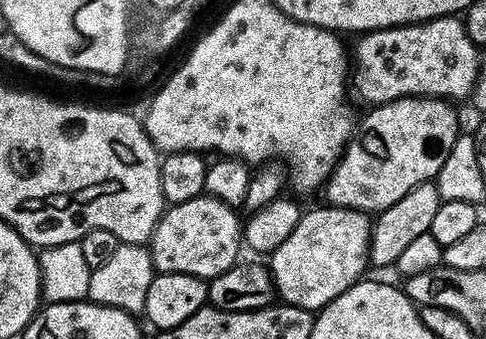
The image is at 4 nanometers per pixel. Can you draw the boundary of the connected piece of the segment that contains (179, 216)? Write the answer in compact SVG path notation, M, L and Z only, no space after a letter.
M209 196L171 205L148 243L155 271L207 280L224 276L224 272L239 265L238 253L244 250L244 222L238 219L238 214L237 209Z

